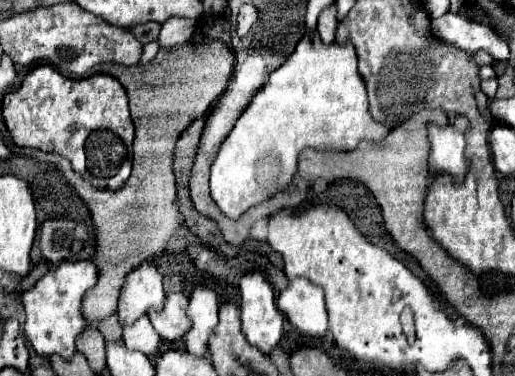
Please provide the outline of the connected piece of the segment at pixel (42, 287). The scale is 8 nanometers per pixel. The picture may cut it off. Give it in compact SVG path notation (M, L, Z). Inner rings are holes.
M61 261L57 271L51 269L41 277L33 289L21 295L27 321L25 321L25 339L31 343L39 357L59 355L71 359L77 353L77 339L87 329L87 321L81 313L81 303L85 293L95 287L99 281L99 269L93 261Z

